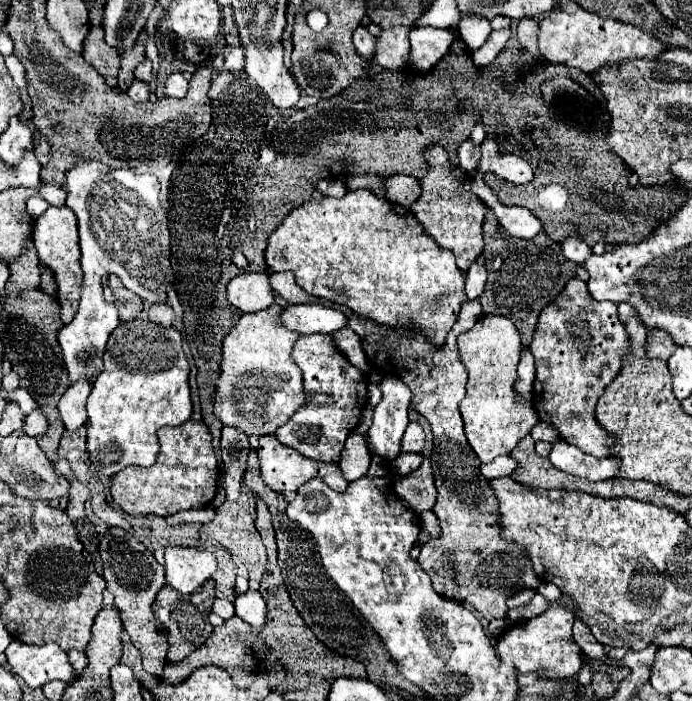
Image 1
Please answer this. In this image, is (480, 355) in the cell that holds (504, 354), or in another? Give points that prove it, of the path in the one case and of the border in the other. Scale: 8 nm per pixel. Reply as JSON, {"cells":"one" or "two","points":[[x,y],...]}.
{"cells":"one","points":[[491,344]]}

